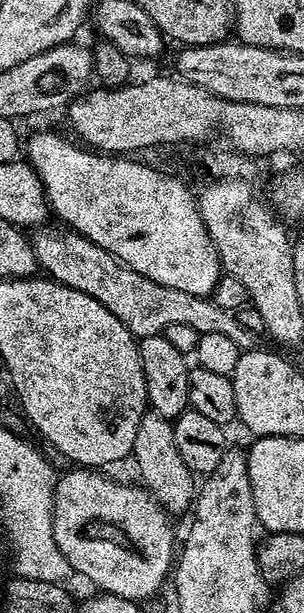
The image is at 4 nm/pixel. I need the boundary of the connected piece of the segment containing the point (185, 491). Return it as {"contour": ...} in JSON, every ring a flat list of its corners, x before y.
{"contour":[[145,412,138,424,138,433,134,436,131,457,136,458,136,466,140,469,139,481,157,502,173,511,174,509,187,511,193,505,197,496,198,482,192,471,186,468,182,456,178,456,178,444,174,444,174,428,169,419]]}

